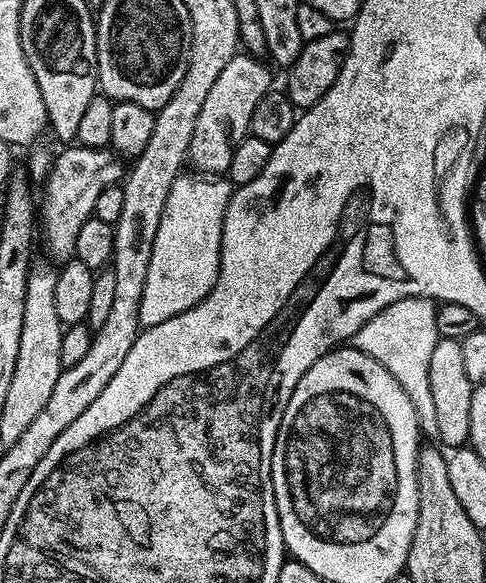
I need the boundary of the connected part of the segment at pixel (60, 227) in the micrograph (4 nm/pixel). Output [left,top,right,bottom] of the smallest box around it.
[40,147,123,263]

